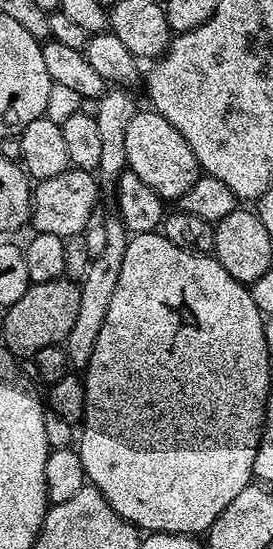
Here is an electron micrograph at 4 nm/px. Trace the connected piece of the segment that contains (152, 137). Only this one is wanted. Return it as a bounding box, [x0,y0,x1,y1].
[124,110,200,201]

